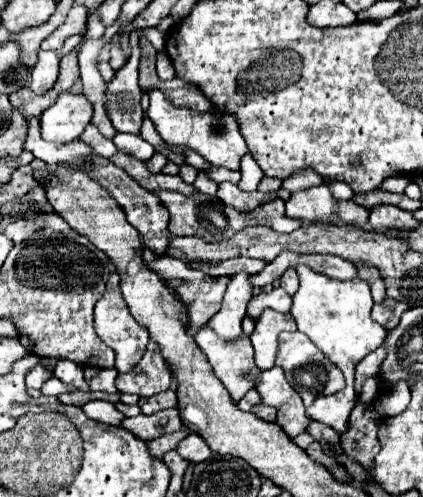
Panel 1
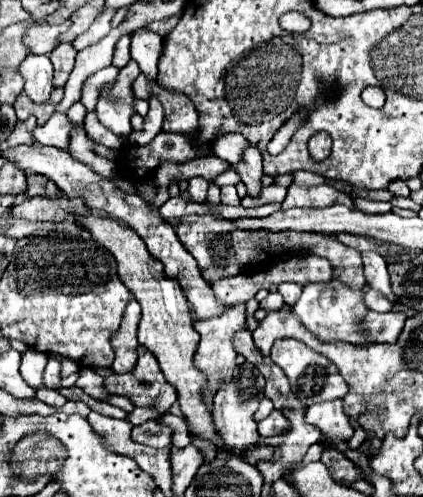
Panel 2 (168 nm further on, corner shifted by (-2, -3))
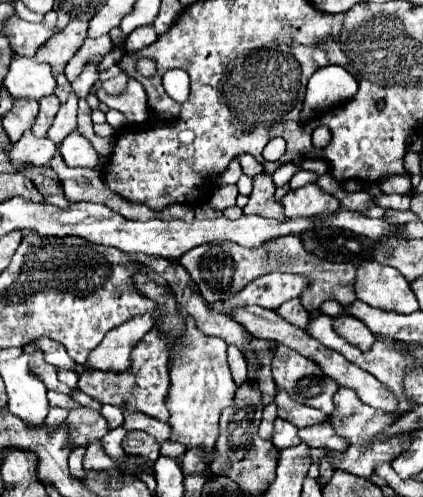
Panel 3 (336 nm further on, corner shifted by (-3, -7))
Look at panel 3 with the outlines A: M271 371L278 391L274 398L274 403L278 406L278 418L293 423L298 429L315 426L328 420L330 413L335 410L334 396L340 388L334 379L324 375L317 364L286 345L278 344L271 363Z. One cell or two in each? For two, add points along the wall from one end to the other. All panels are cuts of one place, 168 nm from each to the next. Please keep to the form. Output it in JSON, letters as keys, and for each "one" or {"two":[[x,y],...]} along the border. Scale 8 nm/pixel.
{"A":{"two":[[278,391],[284,390],[296,401],[319,408],[327,416]]}}

